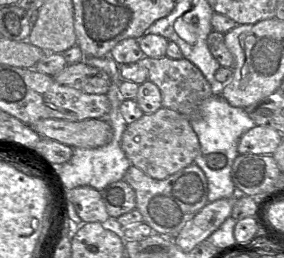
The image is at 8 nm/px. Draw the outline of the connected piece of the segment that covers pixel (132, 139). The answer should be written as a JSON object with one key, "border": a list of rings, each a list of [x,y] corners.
{"border":[[[161,107],[155,113],[143,116],[127,125],[121,139],[121,148],[131,165],[143,171],[146,175],[157,180],[164,180],[194,163],[200,153],[199,139],[191,127],[188,118],[172,109]]]}

